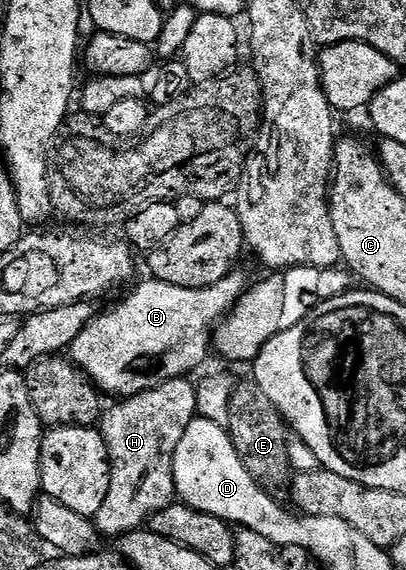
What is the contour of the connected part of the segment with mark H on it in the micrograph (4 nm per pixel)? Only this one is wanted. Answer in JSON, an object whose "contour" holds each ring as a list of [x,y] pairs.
{"contour":[[[188,378],[165,380],[164,383],[148,388],[136,396],[121,399],[112,409],[101,415],[98,425],[100,433],[108,447],[110,462],[110,490],[106,494],[106,502],[102,502],[102,510],[94,518],[96,531],[101,537],[119,538],[128,532],[143,529],[151,521],[155,512],[166,510],[177,499],[174,482],[174,450],[178,450],[178,442],[182,442],[182,434],[192,420],[197,419],[196,384]]]}

